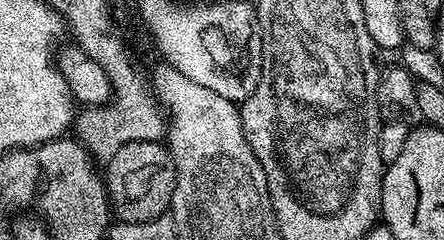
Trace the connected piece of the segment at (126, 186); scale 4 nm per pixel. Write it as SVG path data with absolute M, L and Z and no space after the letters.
M128 142L115 152L115 156L107 164L107 185L109 187L109 205L112 213L123 222L146 222L158 218L170 209L173 200L173 189L177 179L177 170L173 167L173 158L169 154L168 145L156 142Z

